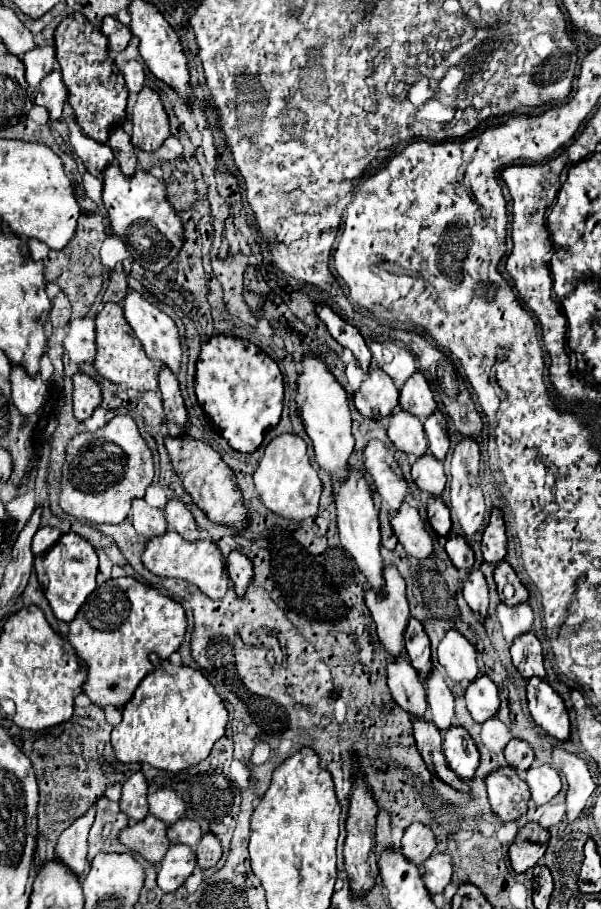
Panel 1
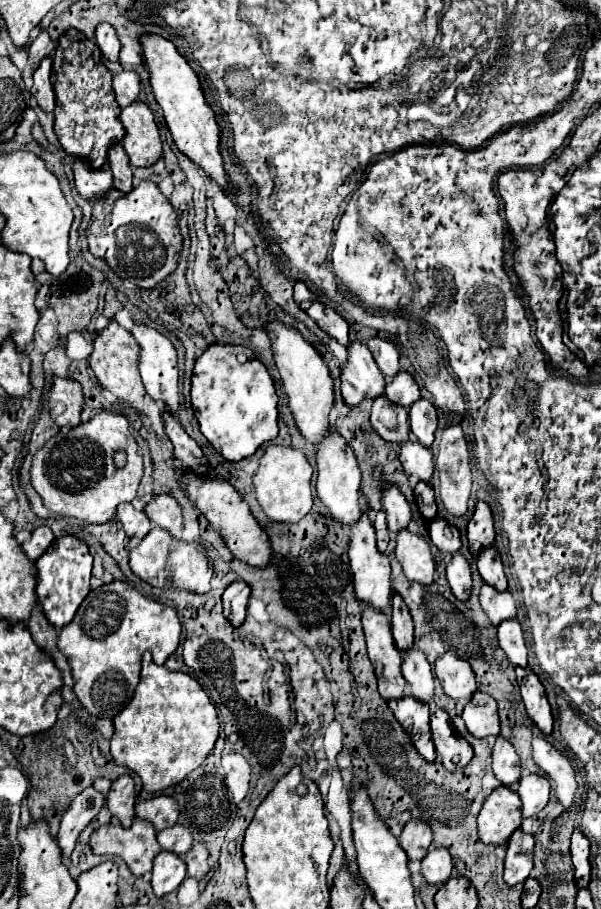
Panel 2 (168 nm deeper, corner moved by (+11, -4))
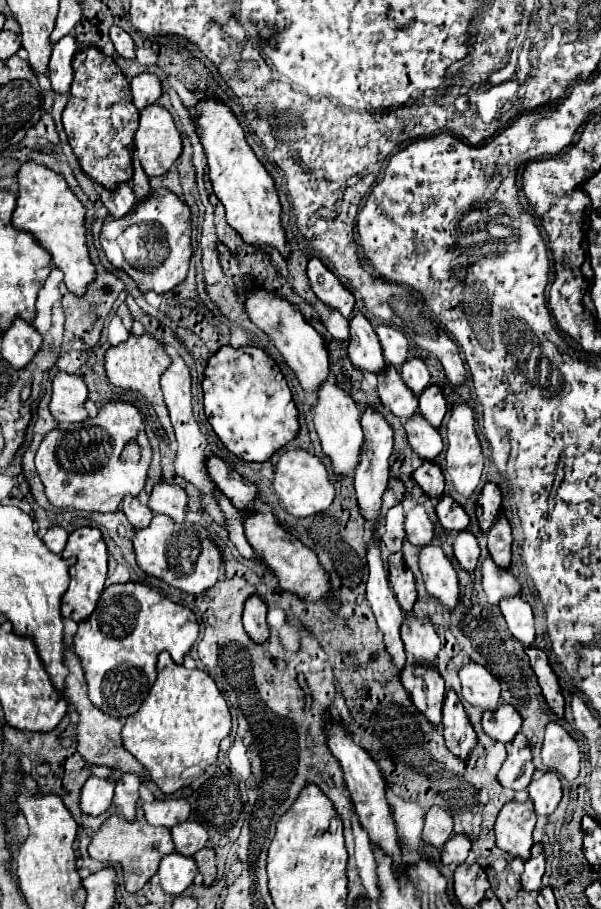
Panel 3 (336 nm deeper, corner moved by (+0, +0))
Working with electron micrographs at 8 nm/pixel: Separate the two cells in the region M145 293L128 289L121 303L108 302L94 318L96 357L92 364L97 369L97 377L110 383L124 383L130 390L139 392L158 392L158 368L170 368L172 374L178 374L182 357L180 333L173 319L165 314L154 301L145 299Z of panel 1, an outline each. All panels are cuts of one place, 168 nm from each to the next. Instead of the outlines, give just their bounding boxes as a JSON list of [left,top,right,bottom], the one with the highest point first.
[[121,289,182,374],[92,302,158,392]]

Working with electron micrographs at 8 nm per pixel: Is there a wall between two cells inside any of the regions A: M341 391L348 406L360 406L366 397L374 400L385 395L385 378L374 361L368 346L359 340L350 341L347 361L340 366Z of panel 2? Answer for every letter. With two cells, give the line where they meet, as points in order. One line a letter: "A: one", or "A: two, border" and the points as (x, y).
A: one

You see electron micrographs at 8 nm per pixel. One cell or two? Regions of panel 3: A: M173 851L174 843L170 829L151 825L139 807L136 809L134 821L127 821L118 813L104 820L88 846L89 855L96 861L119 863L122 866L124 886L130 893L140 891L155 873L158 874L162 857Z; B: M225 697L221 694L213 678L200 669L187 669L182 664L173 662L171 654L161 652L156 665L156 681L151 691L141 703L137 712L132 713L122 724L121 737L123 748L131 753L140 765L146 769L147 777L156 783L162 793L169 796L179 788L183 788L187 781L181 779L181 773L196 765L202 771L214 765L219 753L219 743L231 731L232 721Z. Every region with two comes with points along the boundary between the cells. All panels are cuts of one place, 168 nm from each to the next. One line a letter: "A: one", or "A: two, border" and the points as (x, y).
A: one
B: one

